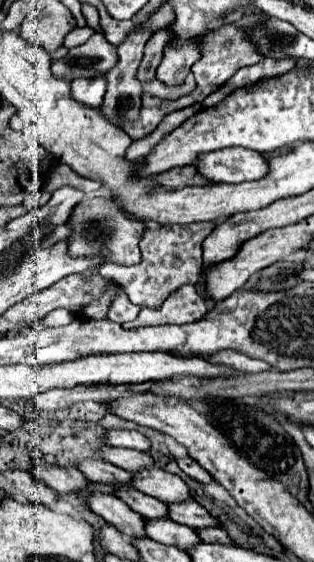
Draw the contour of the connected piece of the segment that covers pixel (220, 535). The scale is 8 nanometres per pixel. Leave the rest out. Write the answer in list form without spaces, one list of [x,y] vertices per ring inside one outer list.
[[[203,527],[201,531],[197,531],[197,535],[201,535],[201,539],[205,543],[225,543],[225,545],[231,545],[233,543],[229,539],[229,535],[223,529],[219,529],[219,527],[209,527],[209,529]]]

